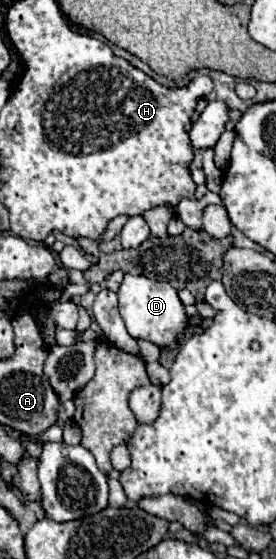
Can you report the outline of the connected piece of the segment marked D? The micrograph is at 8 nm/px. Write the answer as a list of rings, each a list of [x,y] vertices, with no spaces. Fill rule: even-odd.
[[[124,276],[124,282],[118,288],[118,308],[130,336],[136,340],[148,340],[156,344],[160,350],[176,348],[178,338],[184,334],[188,326],[188,314],[178,298],[178,292],[172,286],[168,286],[168,282],[152,280],[146,276]]]

